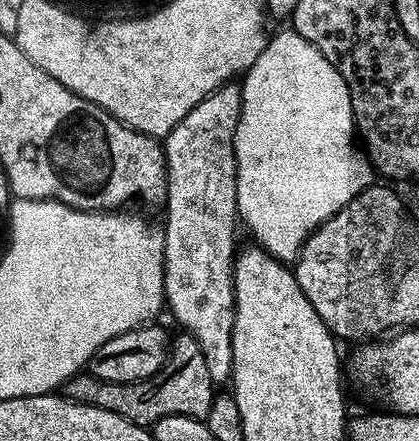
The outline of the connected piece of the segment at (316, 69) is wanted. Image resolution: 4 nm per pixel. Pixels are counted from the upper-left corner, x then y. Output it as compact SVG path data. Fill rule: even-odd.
M286 29L286 31L279 32L274 39L272 36L266 42L263 53L259 53L256 61L249 66L248 71L244 72L244 79L245 83L240 84L241 116L233 142L233 148L237 154L237 209L239 219L244 230L246 227L253 234L252 242L254 244L259 245L262 251L266 251L269 255L281 260L282 263L289 265L300 255L302 245L309 240L309 234L328 221L332 215L339 213L339 209L343 209L343 205L351 202L365 187L370 186L374 182L375 172L372 163L369 162L364 150L355 138L351 97L343 77L339 77L335 65L331 65L331 61L327 61L327 57L323 57L323 53L319 53L319 49L315 49L315 45L311 45L306 39L299 37L296 31Z

